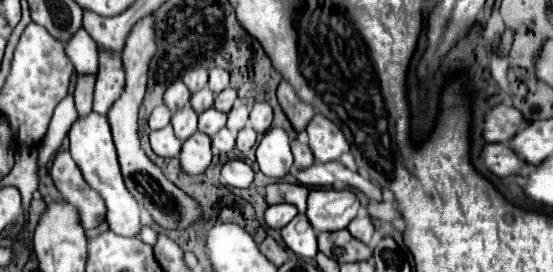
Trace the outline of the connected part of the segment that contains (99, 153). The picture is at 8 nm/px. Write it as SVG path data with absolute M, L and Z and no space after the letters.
M91 112L89 116L77 120L73 124L73 128L69 130L69 142L71 142L71 148L69 148L71 156L73 156L75 164L81 166L81 174L85 176L85 182L95 192L99 192L99 196L103 198L103 202L107 206L109 228L121 236L137 236L137 232L141 228L141 210L139 210L135 198L129 194L129 190L123 184L107 118Z

